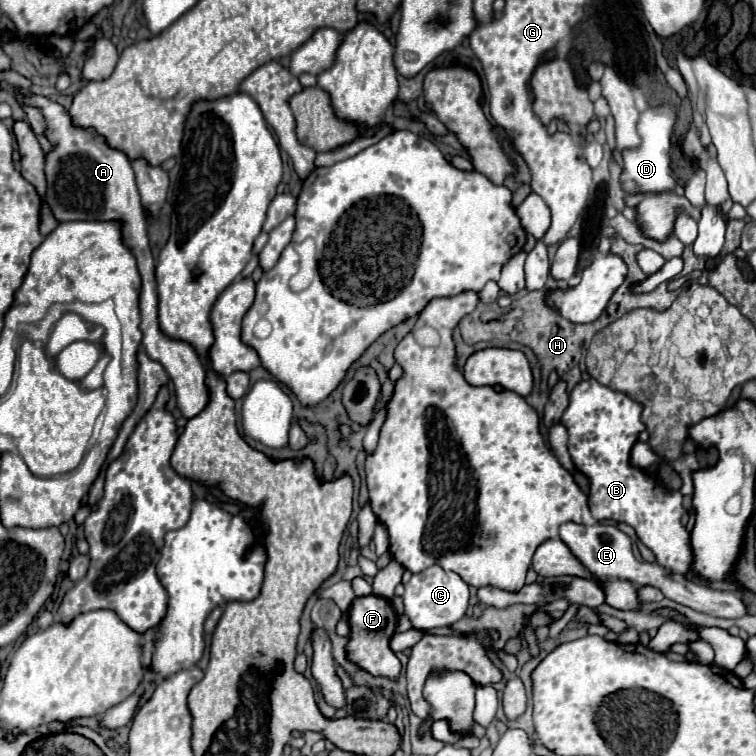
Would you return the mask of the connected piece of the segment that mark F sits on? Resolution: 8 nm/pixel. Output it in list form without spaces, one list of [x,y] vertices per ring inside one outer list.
[[[374,594],[360,596],[350,604],[348,624],[350,624],[350,636],[346,642],[346,658],[372,676],[398,680],[402,672],[402,662],[398,660],[396,652],[390,648],[390,640],[398,624],[398,614],[394,612],[392,602]]]

